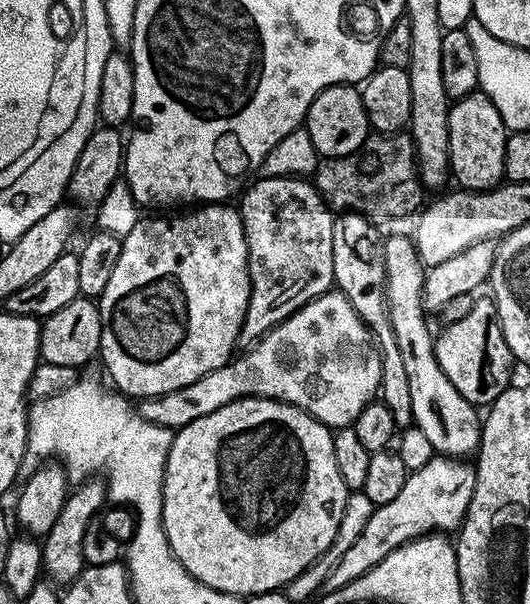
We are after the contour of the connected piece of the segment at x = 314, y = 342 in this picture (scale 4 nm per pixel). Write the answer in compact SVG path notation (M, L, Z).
M336 288L304 304L304 308L271 328L251 346L254 347L247 354L239 353L220 368L200 376L200 380L184 384L184 388L176 388L176 392L141 399L136 406L138 415L152 424L177 432L183 426L192 424L192 420L200 420L200 416L208 416L208 412L216 412L216 408L224 408L224 404L232 404L237 398L275 398L277 402L287 402L289 406L306 411L317 422L331 428L341 428L353 426L363 408L375 401L382 385L382 357L378 355L370 329L364 320L360 320L360 316L356 316L356 308L352 308L352 304L348 304Z

